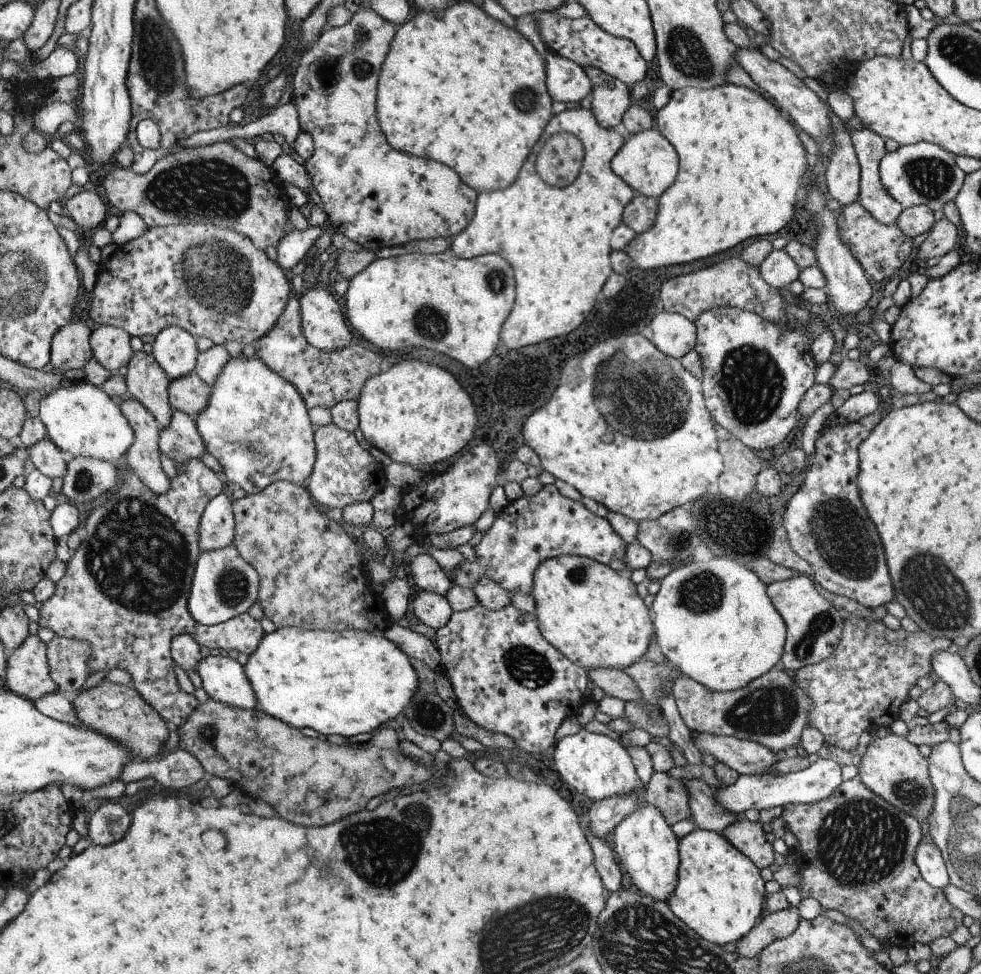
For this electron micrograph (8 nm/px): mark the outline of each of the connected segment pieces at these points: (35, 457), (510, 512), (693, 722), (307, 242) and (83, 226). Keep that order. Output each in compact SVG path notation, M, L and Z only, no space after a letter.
M48 436L29 448L30 465L36 466L52 480L55 477L63 478L70 456L68 452L55 445Z
M546 485L538 494L534 496L522 496L517 500L508 503L498 514L490 529L482 536L479 544L475 546L475 552L478 555L478 562L465 561L457 571L453 572L452 583L461 587L472 588L473 584L479 579L488 577L491 581L496 581L502 588L511 592L522 592L531 594L533 587L533 578L535 570L541 565L541 562L550 560L562 555L576 555L579 557L588 557L596 562L605 564L618 572L618 574L630 577L632 571L625 563L625 552L628 543L624 542L607 518L600 518L592 514L582 501L574 501L564 497L556 486Z
M779 662L769 673L763 674L738 690L718 692L702 686L686 675L678 677L671 688L680 716L684 719L690 731L726 735L739 739L759 742L774 753L778 750L793 750L799 746L800 735L806 725L809 725L809 710L813 709L811 698L793 681Z
M311 225L302 232L294 230L288 233L277 248L277 262L283 271L292 273L306 252L312 248L317 238L326 232L324 226L316 228Z
M82 190L68 200L63 201L64 212L79 226L80 230L89 234L92 228L104 224L106 204L100 200L96 192Z

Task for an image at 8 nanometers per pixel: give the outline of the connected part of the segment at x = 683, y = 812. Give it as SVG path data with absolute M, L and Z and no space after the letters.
M666 773L652 775L645 784L645 802L655 806L671 827L680 820L691 819L689 798L682 780L670 778Z

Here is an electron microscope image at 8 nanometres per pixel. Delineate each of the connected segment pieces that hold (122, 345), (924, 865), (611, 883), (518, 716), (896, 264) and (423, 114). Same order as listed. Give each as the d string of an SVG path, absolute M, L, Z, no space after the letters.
M100 325L89 336L93 357L106 370L116 373L121 366L128 366L133 358L130 338L129 331L123 328Z
M925 837L917 846L915 863L922 878L934 888L944 888L948 882L948 871L940 849Z
M589 829L585 832L586 838L594 853L594 864L606 892L613 893L621 888L622 870L616 862L615 852L609 840L596 838Z
M512 603L497 611L488 610L480 604L474 606L474 608L469 608L468 610L454 611L448 619L448 622L435 632L435 636L431 640L437 646L438 652L440 653L440 668L445 676L448 677L452 690L454 690L455 695L457 696L458 708L463 715L470 718L478 727L481 726L486 730L490 730L490 732L500 732L500 734L510 736L510 738L514 740L516 746L520 746L520 748L523 748L526 752L544 753L546 750L550 750L550 748L556 744L555 734L558 727L562 725L564 718L568 718L570 715L578 716L582 706L589 701L588 670L583 669L581 666L575 665L574 662L568 660L566 656L560 653L555 646L552 646L541 635L540 629L537 627L537 618L534 612L524 613L524 611L516 609Z
M859 202L846 205L837 218L838 234L870 280L888 281L914 255L912 239L896 225L880 224Z
M464 2L437 13L422 11L397 28L387 57L381 66L377 94L377 114L382 116L380 124L382 124L382 130L384 130L384 136L388 138L388 142L394 150L403 151L413 157L418 156L421 159L428 158L431 161L442 162L442 164L454 168L462 182L470 188L477 190L479 194L484 191L502 191L517 179L524 161L527 159L536 141L542 136L548 121L554 115L552 103L552 97L548 94L546 86L545 60L530 44L530 41L518 33L515 28L506 27L501 22L489 17L484 10L471 2Z

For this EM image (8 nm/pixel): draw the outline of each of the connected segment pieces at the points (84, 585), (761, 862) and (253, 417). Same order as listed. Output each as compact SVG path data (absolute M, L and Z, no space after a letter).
M190 459L183 463L176 463L177 468L176 477L170 479L172 484L168 493L156 494L150 487L147 487L137 476L136 473L129 469L124 469L122 484L114 488L102 503L91 510L90 515L86 518L86 532L88 536L85 537L78 550L71 555L67 562L67 569L64 576L55 583L54 594L42 603L39 609L40 619L37 627L46 627L53 630L59 637L75 638L81 641L88 641L93 648L92 657L89 658L89 667L91 675L99 670L112 670L113 668L121 668L127 670L132 676L132 686L158 711L166 722L171 722L173 728L184 725L194 713L200 701L196 699L195 694L186 693L178 684L176 674L174 673L175 660L172 657L172 642L182 633L189 634L196 639L200 646L207 646L213 653L225 653L229 650L236 650L242 654L252 654L260 645L261 638L265 636L265 632L260 625L260 621L254 619L249 613L239 614L237 617L231 618L229 621L217 625L203 625L190 614L187 607L187 598L190 594L191 582L193 581L193 574L196 572L197 558L201 556L199 547L199 530L202 513L215 496L218 496L224 490L224 484L220 480L218 474L214 474L210 468L206 468L200 459Z
M742 814L721 833L761 870L774 862L775 853L772 844L766 840L765 830L761 822L753 823Z
M243 354L238 357L230 357L227 365L224 365L221 373L216 377L215 383L212 386L212 398L208 404L208 408L204 412L197 414L194 418L197 423L197 429L199 430L201 437L205 442L205 446L210 454L218 460L218 464L222 466L223 474L227 478L228 482L235 488L243 488L247 494L256 494L262 492L268 485L272 485L273 482L288 481L295 482L299 485L305 484L307 478L312 474L312 466L314 466L314 460L317 460L317 448L314 448L315 434L312 430L312 423L308 418L308 409L305 399L302 398L300 391L289 380L285 379L282 375L279 375L277 371L274 371L269 367L257 354L252 357L246 357Z

